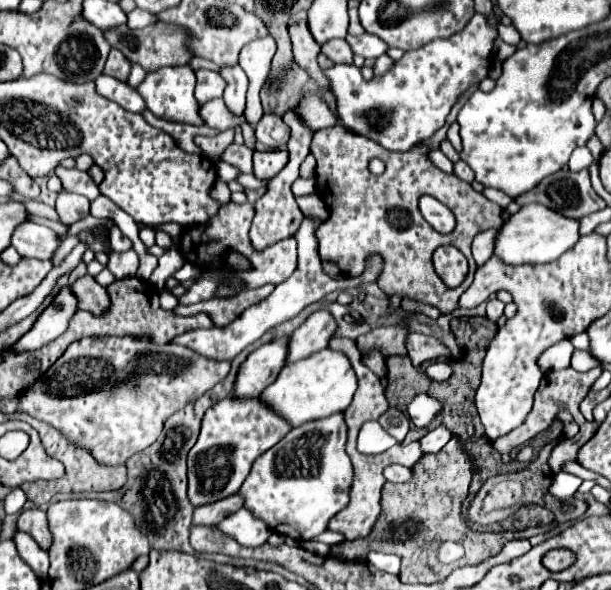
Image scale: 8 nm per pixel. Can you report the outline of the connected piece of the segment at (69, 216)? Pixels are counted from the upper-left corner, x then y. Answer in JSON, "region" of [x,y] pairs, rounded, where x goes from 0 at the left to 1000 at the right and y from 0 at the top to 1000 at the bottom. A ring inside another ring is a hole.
{"region":[[[100,324],[93,331],[90,354],[93,354],[97,368],[100,368],[100,378],[116,381],[116,378],[129,375],[133,368],[146,364],[146,337],[136,334],[136,331],[126,331],[126,327]]]}

